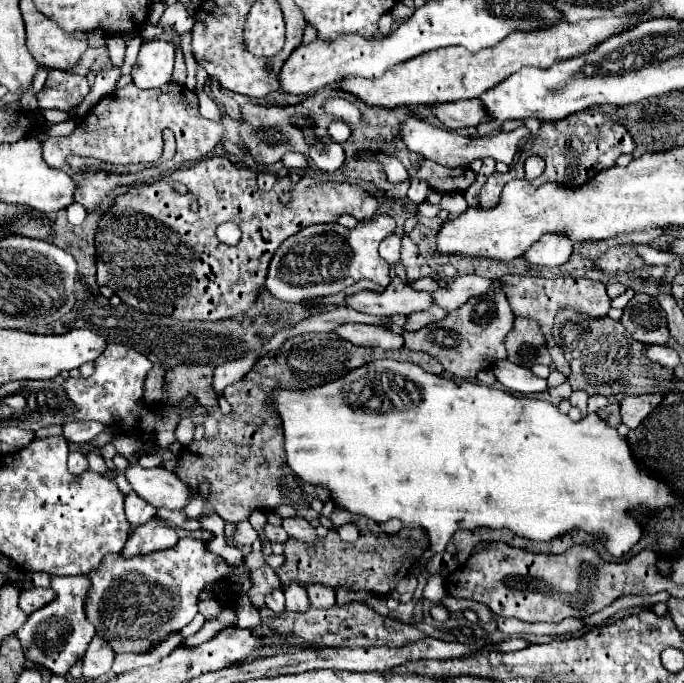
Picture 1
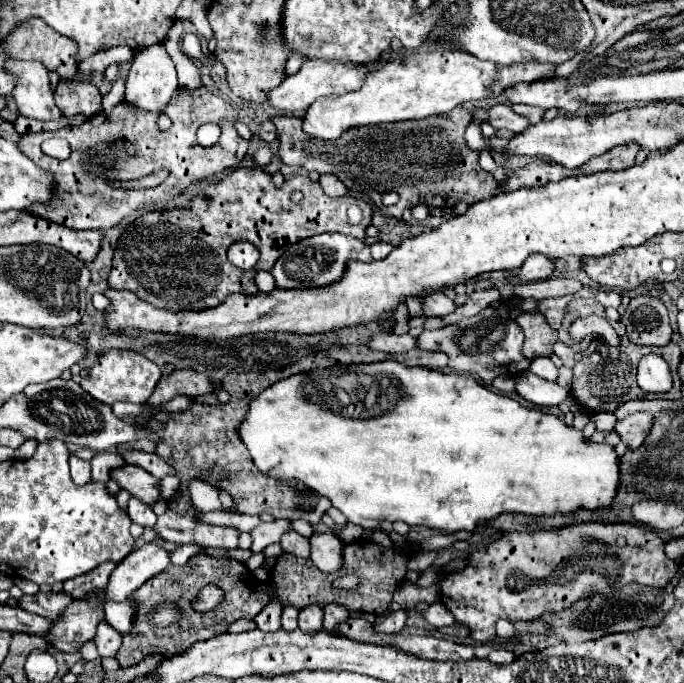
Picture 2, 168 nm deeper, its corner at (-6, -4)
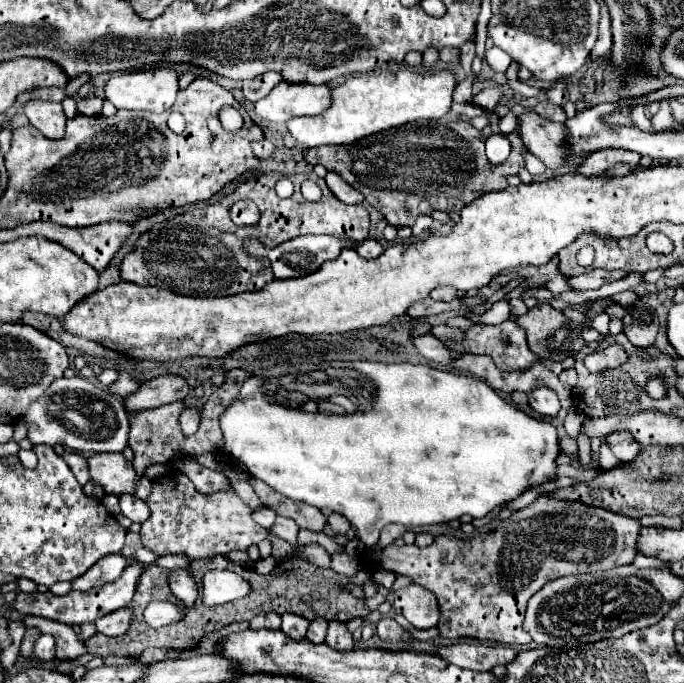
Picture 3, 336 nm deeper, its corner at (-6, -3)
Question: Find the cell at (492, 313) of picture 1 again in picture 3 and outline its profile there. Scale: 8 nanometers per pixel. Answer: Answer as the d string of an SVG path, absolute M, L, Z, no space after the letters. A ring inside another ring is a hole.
M514 321L500 325L474 325L466 331L462 343L446 343L454 353L484 353L496 359L502 371L526 371L536 363L526 345L524 331Z

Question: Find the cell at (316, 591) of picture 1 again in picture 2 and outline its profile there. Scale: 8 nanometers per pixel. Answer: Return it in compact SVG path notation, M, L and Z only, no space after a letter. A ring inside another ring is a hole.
M338 604L324 606L324 630L332 632L334 626L338 622L344 622L346 618L348 618L348 610L344 606L338 606Z

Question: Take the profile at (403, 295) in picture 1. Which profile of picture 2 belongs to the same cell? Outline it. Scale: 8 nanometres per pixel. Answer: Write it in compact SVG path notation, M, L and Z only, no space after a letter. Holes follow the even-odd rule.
M432 294L430 298L424 298L422 316L426 316L426 318L436 318L436 316L450 314L454 308L456 308L454 302L452 302L450 298L446 298L444 294Z

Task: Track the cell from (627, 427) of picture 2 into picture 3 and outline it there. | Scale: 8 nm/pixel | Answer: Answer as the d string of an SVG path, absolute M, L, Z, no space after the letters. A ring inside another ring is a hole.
M628 431L610 433L610 435L606 437L606 445L608 445L608 447L612 449L612 453L614 453L620 461L624 461L624 463L634 461L636 455L638 455L640 449L642 449Z

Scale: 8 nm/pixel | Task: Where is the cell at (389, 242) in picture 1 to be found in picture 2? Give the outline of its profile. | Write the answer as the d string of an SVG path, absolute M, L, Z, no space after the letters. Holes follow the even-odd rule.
M376 240L376 242L370 246L370 250L372 250L372 258L374 258L374 260L382 260L382 258L386 258L386 256L390 254L390 250L394 250L394 244L384 242L384 240Z

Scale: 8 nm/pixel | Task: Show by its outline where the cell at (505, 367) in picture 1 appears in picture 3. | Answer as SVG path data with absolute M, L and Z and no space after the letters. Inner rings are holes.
M540 387L540 389L534 389L532 393L528 393L528 401L530 401L530 407L536 413L540 413L542 417L556 417L560 411L558 395L548 387Z

